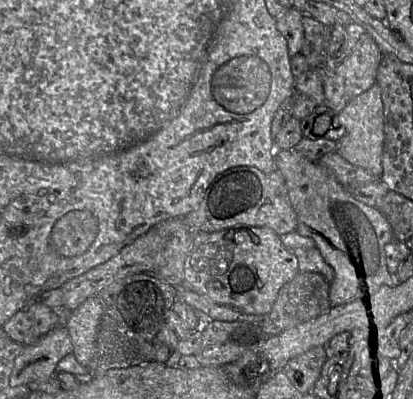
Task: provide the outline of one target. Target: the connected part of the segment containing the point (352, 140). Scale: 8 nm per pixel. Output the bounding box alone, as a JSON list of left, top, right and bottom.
[337,82,384,176]

